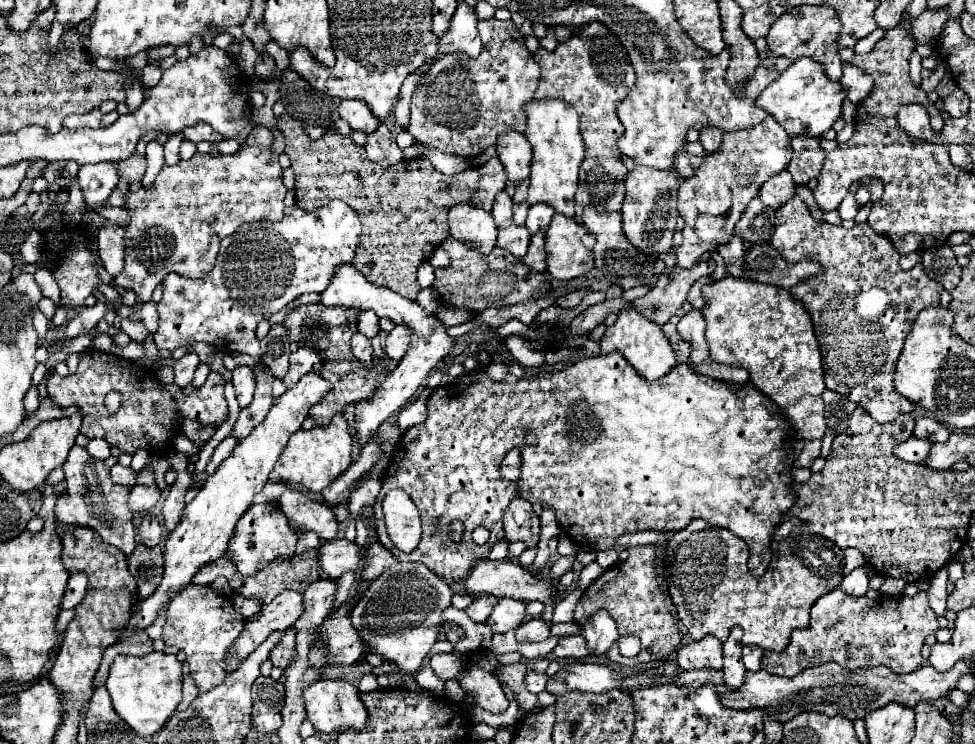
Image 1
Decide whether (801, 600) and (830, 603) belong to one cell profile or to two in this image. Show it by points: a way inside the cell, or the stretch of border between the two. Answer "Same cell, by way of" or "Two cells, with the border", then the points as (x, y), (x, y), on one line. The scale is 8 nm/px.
Two cells, with the border (765, 650), (783, 651), (790, 642), (792, 631), (808, 627), (812, 605), (822, 595), (829, 593), (834, 587), (840, 586)

